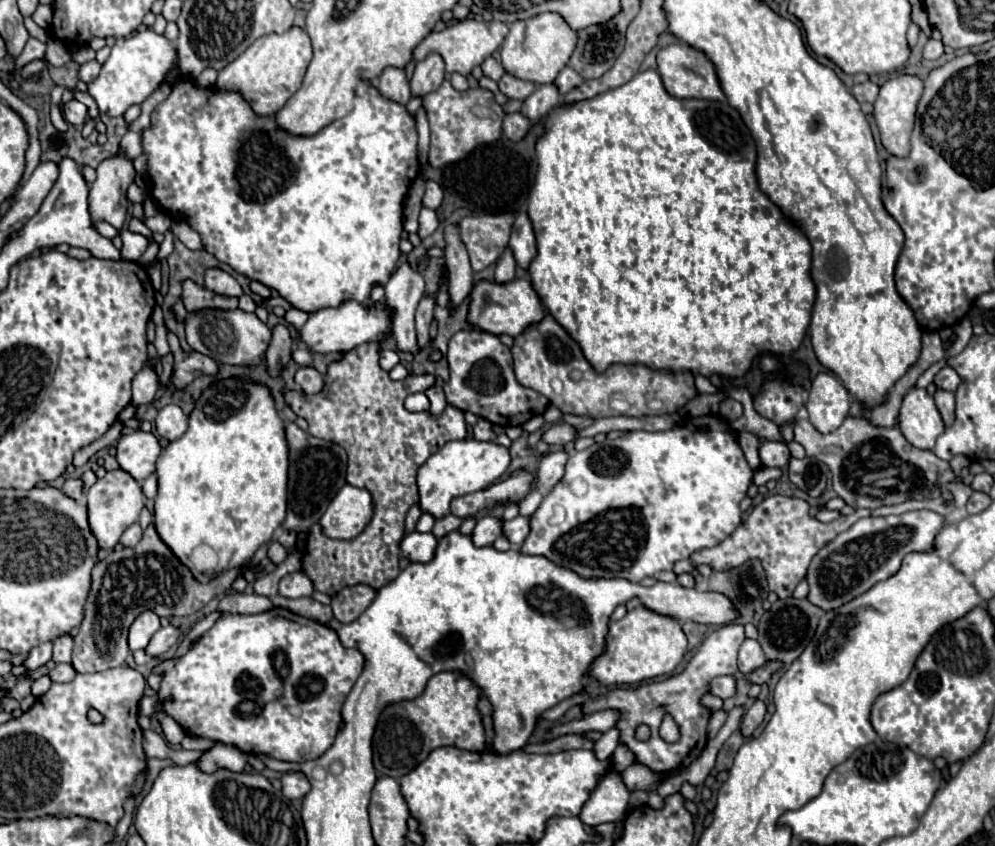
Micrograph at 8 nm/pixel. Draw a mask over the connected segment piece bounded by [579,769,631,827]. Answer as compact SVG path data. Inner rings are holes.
M609 769L593 789L589 801L583 805L579 819L589 827L605 821L619 821L627 809L629 795L631 793L623 785L621 775L615 769Z

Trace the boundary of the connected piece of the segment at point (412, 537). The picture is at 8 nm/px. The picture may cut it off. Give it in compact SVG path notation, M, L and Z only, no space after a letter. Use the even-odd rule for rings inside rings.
M413 531L405 535L401 541L401 553L409 561L431 561L435 551L437 551L437 537L433 533Z

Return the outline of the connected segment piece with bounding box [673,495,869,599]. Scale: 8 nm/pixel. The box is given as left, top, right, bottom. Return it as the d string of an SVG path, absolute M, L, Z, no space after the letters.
M771 495L771 497L763 499L759 505L755 505L753 511L747 515L747 519L725 541L721 541L719 545L715 545L711 549L701 549L683 561L677 561L673 571L677 575L691 573L701 563L711 565L717 571L723 571L723 569L737 567L749 559L761 559L763 567L767 571L769 589L775 591L779 595L779 599L787 599L793 595L795 587L805 579L809 561L829 541L833 541L833 537L837 537L837 533L843 533L857 519L867 517L867 515L869 515L867 509L857 509L855 513L851 513L847 517L839 517L831 523L821 523L821 521L809 517L809 505L803 499Z

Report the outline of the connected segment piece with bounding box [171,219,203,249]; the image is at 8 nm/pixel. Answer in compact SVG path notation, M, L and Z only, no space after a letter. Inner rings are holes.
M173 221L171 225L171 231L175 233L175 237L189 249L203 249L203 243L201 243L201 237L197 231L193 231L185 221Z

